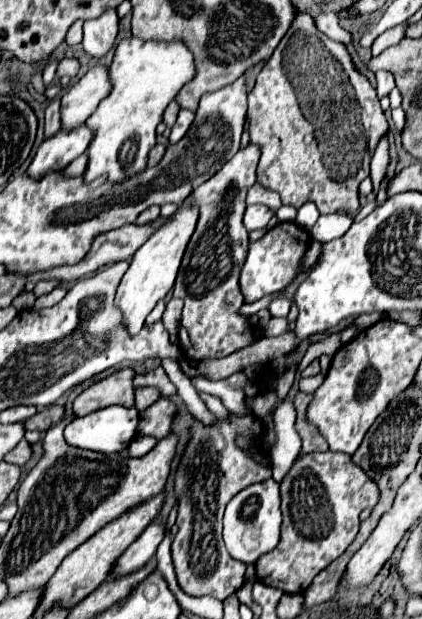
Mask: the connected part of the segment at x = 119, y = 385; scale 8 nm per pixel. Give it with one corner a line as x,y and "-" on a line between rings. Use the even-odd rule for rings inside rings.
124,367
110,377
90,385
84,389
72,403
74,413
78,417
88,415
92,411
110,407
110,405
122,405
122,407
132,407
134,405
134,371
130,367

